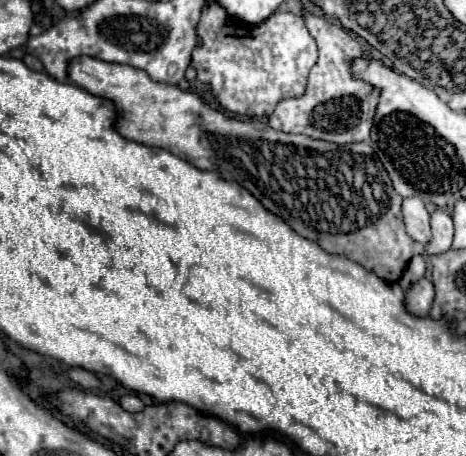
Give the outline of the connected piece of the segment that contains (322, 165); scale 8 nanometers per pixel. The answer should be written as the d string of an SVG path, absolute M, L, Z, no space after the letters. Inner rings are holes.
M77 57L69 65L69 81L87 89L93 95L107 97L115 103L119 111L117 131L137 143L149 147L161 147L173 155L189 161L197 169L215 169L225 179L231 179L245 189L249 189L271 213L285 219L293 231L319 243L327 253L345 255L365 269L373 271L387 283L399 281L409 257L417 251L423 253L423 245L415 243L403 225L401 215L401 195L393 189L391 179L377 159L375 151L367 143L347 143L337 145L329 141L315 141L307 135L289 135L275 131L263 119L235 119L225 113L211 109L197 93L185 91L177 85L153 81L145 71L131 65L105 63L93 57Z

